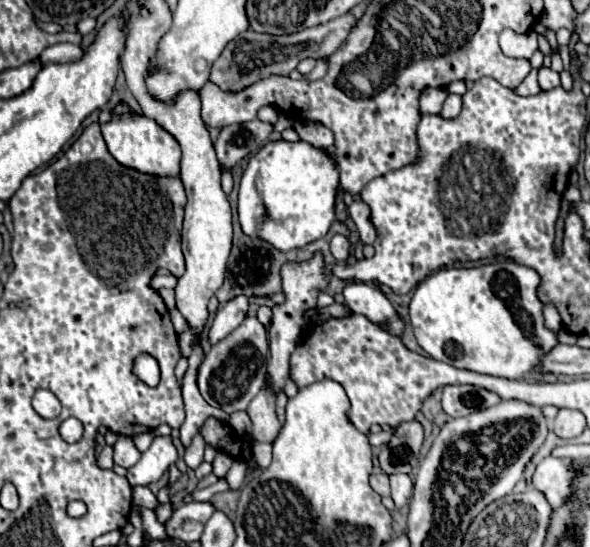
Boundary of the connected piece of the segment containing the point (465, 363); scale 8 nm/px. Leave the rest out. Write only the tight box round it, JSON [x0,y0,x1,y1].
[410,259,558,379]

